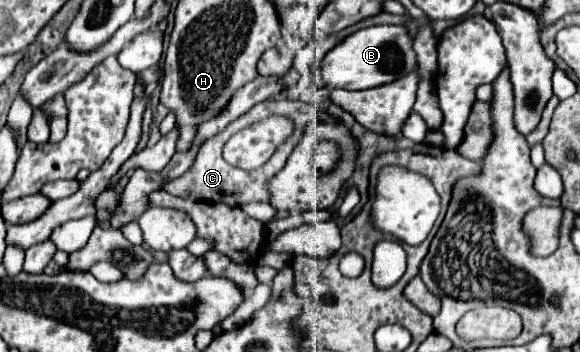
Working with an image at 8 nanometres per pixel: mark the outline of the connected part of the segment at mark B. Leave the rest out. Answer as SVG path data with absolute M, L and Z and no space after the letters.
M372 26L354 32L336 48L332 48L322 60L322 76L326 88L344 90L368 90L384 86L416 70L418 60L412 50L412 36L404 26Z

